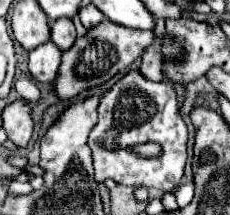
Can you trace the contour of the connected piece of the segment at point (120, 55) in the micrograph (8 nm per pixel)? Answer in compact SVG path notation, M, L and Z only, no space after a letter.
M108 20L100 22L98 26L90 28L82 38L76 38L76 42L72 44L72 48L68 52L62 52L60 72L58 72L56 80L52 82L56 96L60 100L72 100L72 98L88 92L90 88L108 82L114 74L130 68L150 44L152 44L150 30L124 28L124 26L112 24Z

